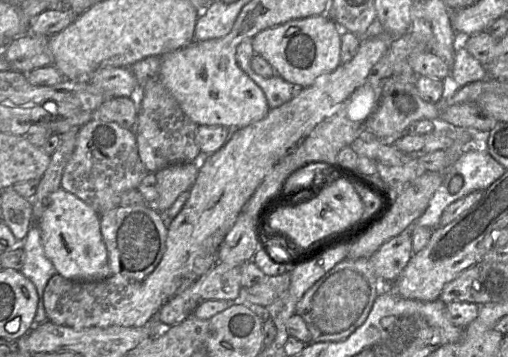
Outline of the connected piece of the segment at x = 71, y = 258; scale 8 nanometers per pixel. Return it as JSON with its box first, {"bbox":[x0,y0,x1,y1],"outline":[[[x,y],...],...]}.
{"bbox":[38,187,112,281],"outline":[[[61,187],[49,199],[38,222],[45,255],[62,277],[70,280],[99,281],[112,275],[108,253],[100,230],[100,215],[87,203]]]}

